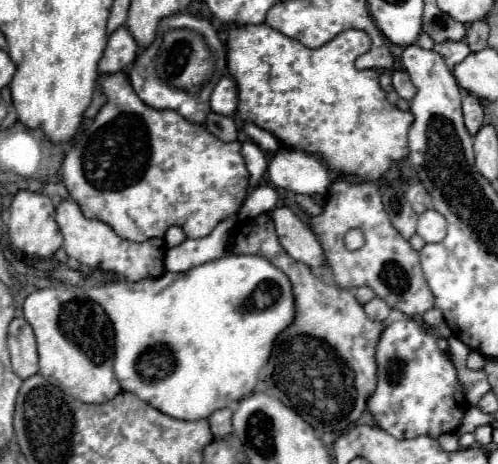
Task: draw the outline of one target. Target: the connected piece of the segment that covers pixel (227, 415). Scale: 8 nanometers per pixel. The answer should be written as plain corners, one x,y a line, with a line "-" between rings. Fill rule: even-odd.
219,409
209,417
209,425
211,425
211,433
215,439
225,439
233,433
233,425
231,425
231,409

